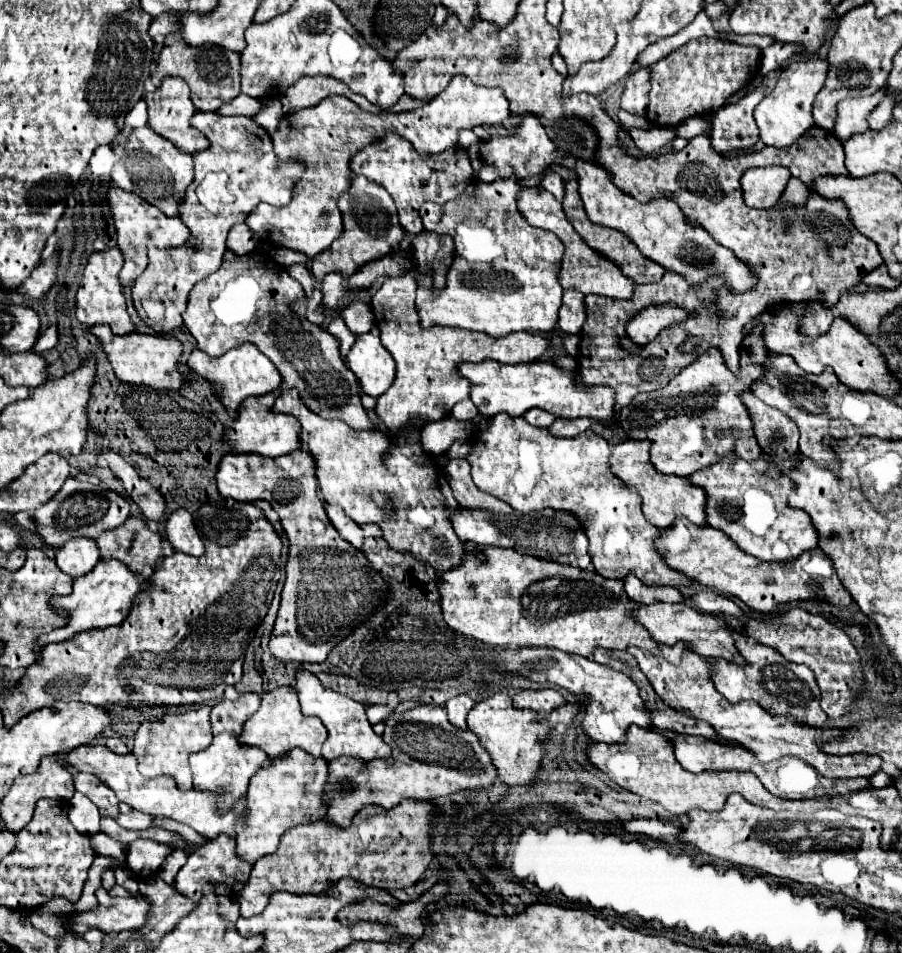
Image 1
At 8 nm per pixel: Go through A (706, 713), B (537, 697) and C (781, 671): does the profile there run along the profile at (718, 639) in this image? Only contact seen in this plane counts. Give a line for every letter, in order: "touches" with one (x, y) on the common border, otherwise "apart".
A: touches (697, 654)
B: apart
C: touches (732, 660)

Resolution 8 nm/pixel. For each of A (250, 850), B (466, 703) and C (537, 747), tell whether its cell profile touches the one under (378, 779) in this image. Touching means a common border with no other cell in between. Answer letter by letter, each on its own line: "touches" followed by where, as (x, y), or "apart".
A: touches (326, 790)
B: touches (452, 722)
C: touches (484, 749)

